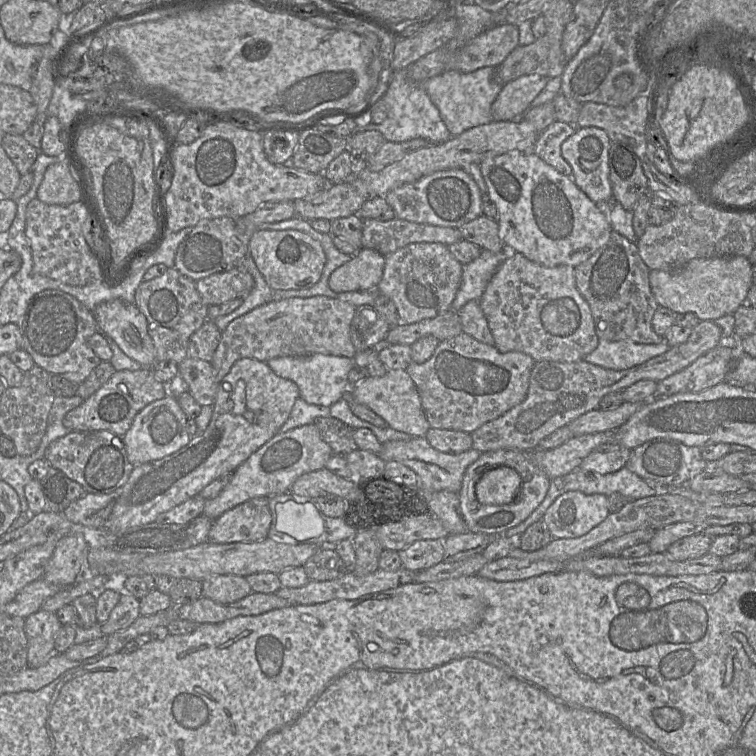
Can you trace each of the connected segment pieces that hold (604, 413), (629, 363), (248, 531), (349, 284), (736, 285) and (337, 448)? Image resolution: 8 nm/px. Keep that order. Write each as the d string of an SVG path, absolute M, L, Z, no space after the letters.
M623 402L614 409L596 408L579 416L567 426L573 436L615 431L643 405L644 403Z
M599 339L597 348L584 359L606 369L625 370L663 354L670 347L665 341L659 344L640 344L631 340Z
M269 497L252 498L214 520L208 542L228 544L262 541L268 537L272 521Z
M362 248L331 274L329 287L337 293L376 290L384 267L385 256L375 250Z
M722 256L695 258L682 267L650 270L652 293L659 306L677 314L692 312L700 321L715 321L733 313L746 304L747 294L754 282L754 274L747 257Z
M324 417L316 419L313 424L317 427L321 438L330 446L333 454L346 456L358 449L354 441L354 430L342 421Z

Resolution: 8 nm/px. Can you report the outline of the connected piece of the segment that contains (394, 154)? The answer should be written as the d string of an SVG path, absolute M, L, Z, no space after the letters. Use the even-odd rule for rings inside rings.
M421 138L402 143L385 141L377 152L368 159L366 167L371 171L381 171L386 166L399 161L406 155L433 145L430 141Z

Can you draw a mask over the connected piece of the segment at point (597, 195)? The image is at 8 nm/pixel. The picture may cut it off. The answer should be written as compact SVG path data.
M597 127L578 128L561 147L563 158L573 169L573 181L598 206L613 200L610 181L609 150L612 141L606 131Z

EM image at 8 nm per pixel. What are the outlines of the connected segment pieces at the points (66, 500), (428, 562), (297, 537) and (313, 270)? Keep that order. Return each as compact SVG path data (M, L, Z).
M52 467L40 483L46 501L44 511L62 513L73 501L87 493L79 483Z
M419 540L398 552L402 568L413 572L426 570L443 562L443 540Z
M287 501L276 504L274 508L274 529L276 533L287 535L293 538L297 543L304 543L318 537L324 529L324 521L321 517L321 511L311 501Z
M292 229L255 231L250 238L248 252L273 291L312 287L320 280L326 264L321 244L308 234Z

